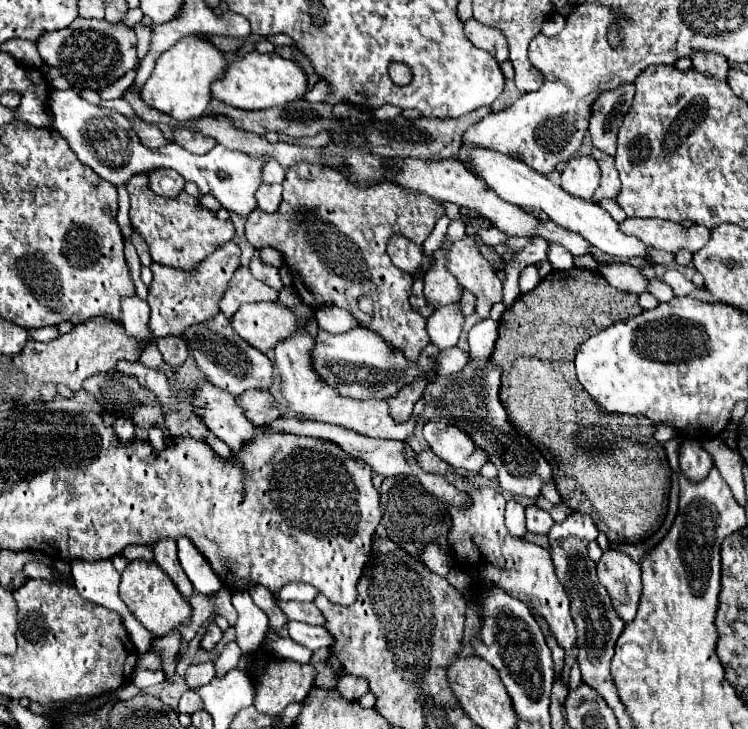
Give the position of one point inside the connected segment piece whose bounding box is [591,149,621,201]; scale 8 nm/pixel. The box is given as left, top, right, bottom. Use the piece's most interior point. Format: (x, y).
(609, 189)

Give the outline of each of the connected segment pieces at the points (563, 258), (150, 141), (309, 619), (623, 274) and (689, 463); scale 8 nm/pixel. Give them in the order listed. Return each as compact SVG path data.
M549 243L549 261L553 269L571 269L573 267L573 255L563 247Z
M131 119L131 125L137 131L141 143L147 145L149 149L159 149L159 147L163 147L163 145L169 143L155 125L149 125L149 123L141 121L141 119Z
M289 601L281 603L283 613L293 619L293 621L303 621L309 625L323 625L323 615L313 603L299 603L299 601Z
M609 263L609 265L603 265L599 269L599 273L605 277L605 281L615 287L615 289L621 289L621 291L627 291L627 293L643 293L647 291L645 285L647 285L647 277L641 275L641 271L629 263Z
M685 441L681 445L681 453L679 453L679 467L681 467L681 473L689 481L697 483L709 475L711 467L713 467L713 459L699 443Z

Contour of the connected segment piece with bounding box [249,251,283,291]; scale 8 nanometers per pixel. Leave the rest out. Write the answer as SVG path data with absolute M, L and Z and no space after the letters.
M255 251L255 257L253 257L249 269L251 269L251 273L253 273L257 279L265 281L269 287L273 287L273 289L277 289L277 291L283 289L283 283L281 283L281 277L279 277L279 269L273 267L273 265L265 265L265 263L261 263L257 251Z

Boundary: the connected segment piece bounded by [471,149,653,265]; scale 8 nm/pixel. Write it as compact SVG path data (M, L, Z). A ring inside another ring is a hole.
M473 149L473 153L471 153L471 171L479 179L483 179L489 185L489 189L493 189L501 199L505 199L509 203L515 203L523 209L539 209L539 211L547 213L549 219L553 219L557 225L579 233L591 245L595 245L599 251L603 251L607 255L613 255L617 259L639 257L639 259L645 259L647 263L653 265L653 261L649 259L649 247L643 245L643 241L637 241L637 237L623 235L621 229L619 229L619 223L599 203L583 201L579 197L571 197L559 185L549 181L545 175L535 173L523 161L517 161L517 159L501 155L501 153L493 153L491 149Z

